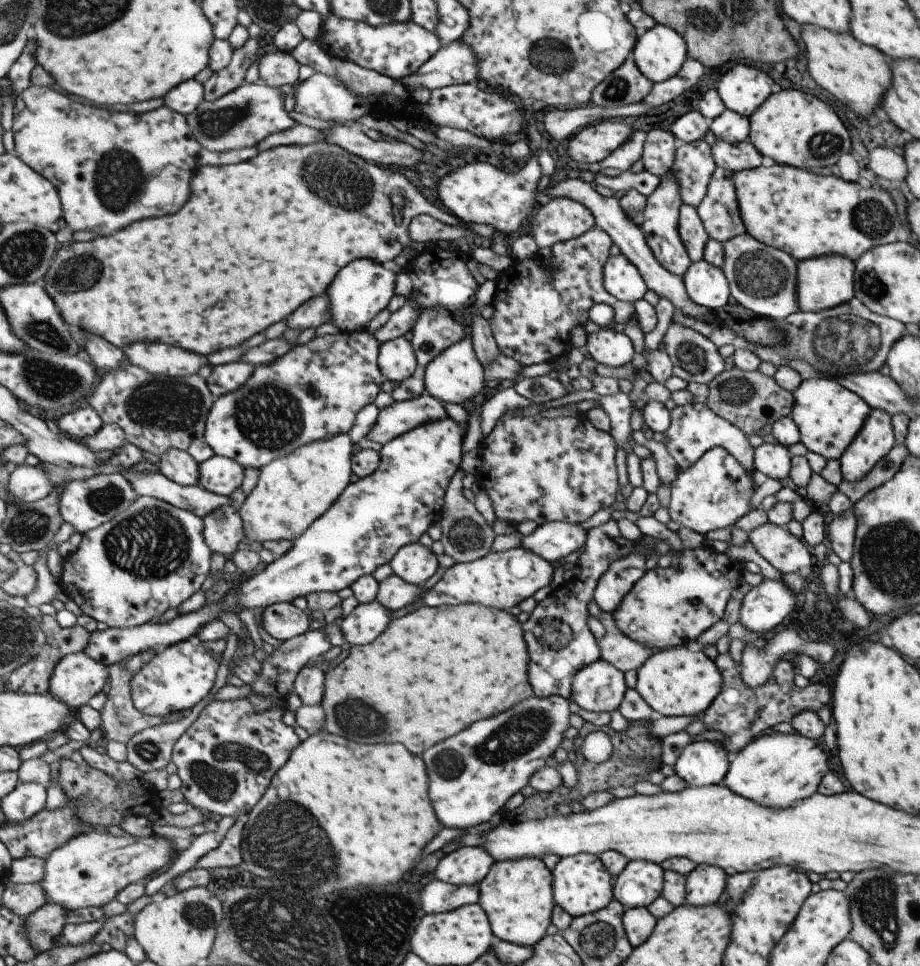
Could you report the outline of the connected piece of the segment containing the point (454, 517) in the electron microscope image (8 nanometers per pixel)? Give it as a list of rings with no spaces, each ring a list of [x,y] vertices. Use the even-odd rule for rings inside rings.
[[[463,468],[457,470],[453,476],[450,489],[447,490],[442,518],[439,521],[442,527],[442,539],[444,554],[455,560],[456,563],[471,563],[483,559],[490,554],[496,540],[495,532],[483,514],[477,510],[474,502],[470,502],[463,496],[463,477],[467,474]]]

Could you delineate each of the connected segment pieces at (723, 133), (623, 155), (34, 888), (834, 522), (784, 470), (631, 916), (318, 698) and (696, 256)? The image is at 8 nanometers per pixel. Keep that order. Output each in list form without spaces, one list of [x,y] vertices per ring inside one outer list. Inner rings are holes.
[[[724,109],[717,118],[709,122],[708,130],[717,140],[723,140],[725,144],[737,144],[748,139],[748,120]]]
[[[633,131],[631,136],[611,152],[607,158],[599,162],[601,171],[605,173],[620,173],[628,170],[630,166],[641,157],[645,132]]]
[[[11,880],[7,883],[2,906],[13,910],[21,918],[29,917],[45,904],[48,904],[47,894],[41,883],[15,883]]]
[[[845,510],[837,516],[833,515],[827,526],[827,538],[831,547],[831,552],[842,562],[849,563],[854,542],[854,531],[856,520],[852,510]]]
[[[761,444],[753,450],[753,468],[760,478],[777,481],[785,478],[791,469],[787,448],[779,444]]]
[[[646,907],[625,909],[621,918],[621,926],[632,948],[640,946],[649,938],[655,926],[655,918],[647,912]]]
[[[305,666],[297,676],[295,694],[300,698],[302,705],[322,705],[326,697],[326,673],[315,666]]]
[[[685,204],[679,208],[678,234],[690,262],[702,260],[705,244],[709,238],[695,208]]]

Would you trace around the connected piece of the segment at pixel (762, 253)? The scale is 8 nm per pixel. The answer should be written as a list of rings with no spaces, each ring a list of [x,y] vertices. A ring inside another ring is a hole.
[[[741,234],[722,244],[720,270],[727,280],[728,292],[736,304],[763,319],[780,320],[799,311],[797,306],[797,264],[791,255],[763,245],[749,234]]]

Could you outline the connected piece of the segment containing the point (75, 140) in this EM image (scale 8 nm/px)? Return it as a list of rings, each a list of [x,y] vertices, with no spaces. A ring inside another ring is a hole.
[[[31,85],[27,90],[23,91],[21,96],[17,97],[14,111],[14,128],[13,134],[16,143],[16,155],[19,156],[26,164],[33,167],[35,171],[38,171],[42,176],[47,177],[58,187],[59,195],[62,199],[64,221],[73,231],[89,231],[94,234],[113,234],[137,220],[143,220],[143,218],[155,218],[155,216],[167,216],[167,214],[175,214],[179,212],[187,200],[189,200],[189,176],[195,176],[195,170],[200,168],[199,150],[203,148],[202,143],[199,142],[197,136],[195,136],[194,128],[191,127],[189,120],[186,116],[171,110],[165,104],[153,111],[143,112],[141,114],[133,112],[113,112],[113,110],[107,110],[107,108],[99,108],[92,103],[88,103],[85,100],[75,98],[73,95],[64,93],[59,88],[53,88],[50,86],[42,87],[37,85]]]

